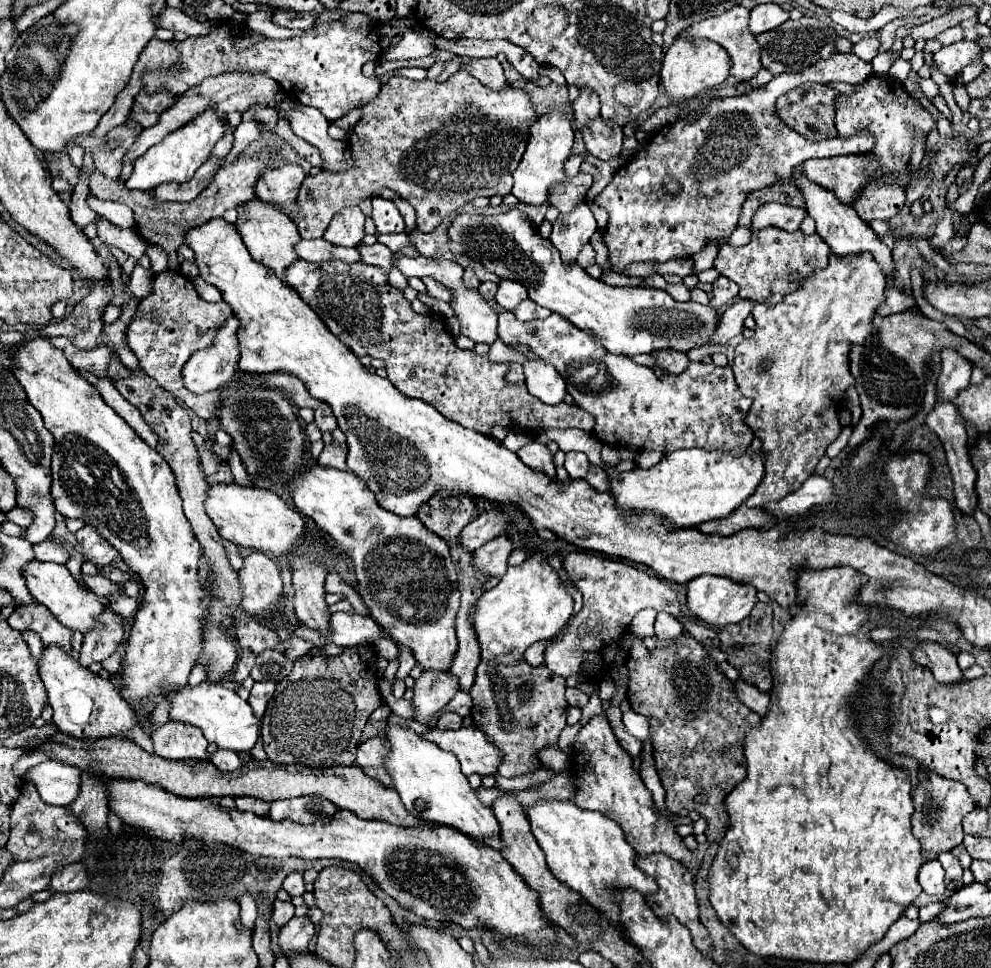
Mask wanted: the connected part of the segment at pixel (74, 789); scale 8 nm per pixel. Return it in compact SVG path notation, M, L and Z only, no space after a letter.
M42 762L34 768L30 768L24 774L24 780L30 780L36 784L40 798L46 804L56 804L56 806L70 806L74 798L78 798L80 790L80 774L82 770L64 764L64 762Z

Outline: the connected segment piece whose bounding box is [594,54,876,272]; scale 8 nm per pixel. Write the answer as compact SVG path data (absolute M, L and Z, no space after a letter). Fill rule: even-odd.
M834 54L830 60L818 62L804 72L796 74L780 74L774 80L770 80L766 86L734 96L734 98L714 98L706 110L692 120L676 120L674 124L668 124L652 136L640 152L636 152L624 168L620 168L610 184L596 196L596 204L602 206L610 220L604 232L604 244L610 252L610 268L612 272L622 272L632 262L668 262L672 258L690 258L696 252L700 252L708 240L720 240L728 238L734 228L738 226L742 204L746 202L746 196L758 188L766 188L770 184L776 184L778 178L788 180L792 176L794 166L810 160L810 158L832 158L840 154L862 154L870 152L874 148L874 134L868 130L860 130L856 136L850 138L832 138L832 140L820 140L810 142L802 138L798 132L790 130L776 114L776 96L782 96L790 92L792 88L800 86L802 82L850 82L850 84L862 84L872 76L872 64L860 60L854 54ZM664 174L674 176L680 182L680 190L676 194L668 194L662 190L662 178Z

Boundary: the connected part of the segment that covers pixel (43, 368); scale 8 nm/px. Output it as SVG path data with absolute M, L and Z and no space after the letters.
M38 336L12 352L12 372L28 394L30 404L42 414L44 426L52 432L56 446L52 454L52 500L56 512L64 518L80 518L84 524L98 528L98 534L114 546L122 560L138 574L144 584L142 608L130 630L126 644L126 658L122 664L124 688L120 696L136 710L152 696L168 694L170 690L184 688L196 656L202 652L202 624L200 616L204 608L198 604L202 588L198 582L198 558L202 554L190 522L182 512L182 500L178 496L174 474L164 458L150 448L134 430L122 422L122 418L102 400L92 384L78 376L72 364L64 358L64 352L54 348L46 338Z

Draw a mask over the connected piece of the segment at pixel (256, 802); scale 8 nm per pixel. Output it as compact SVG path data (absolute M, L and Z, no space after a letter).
M236 798L236 808L240 812L252 812L258 816L266 816L270 810L270 804L260 798Z

